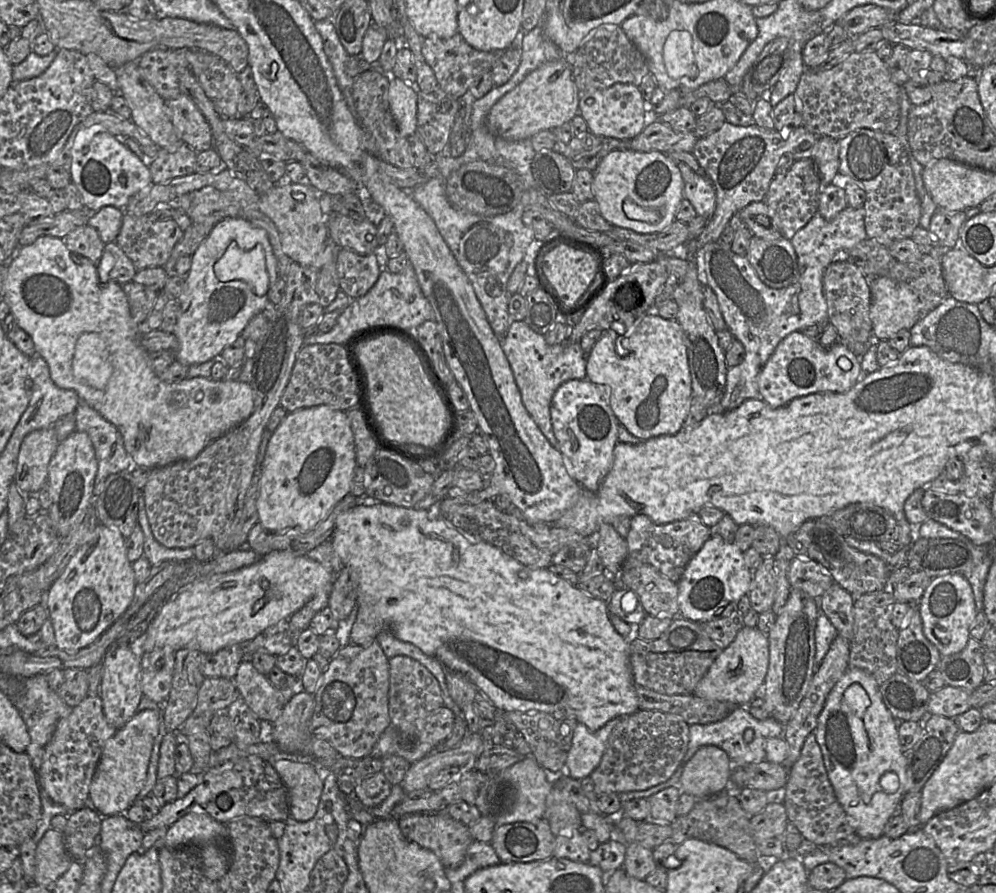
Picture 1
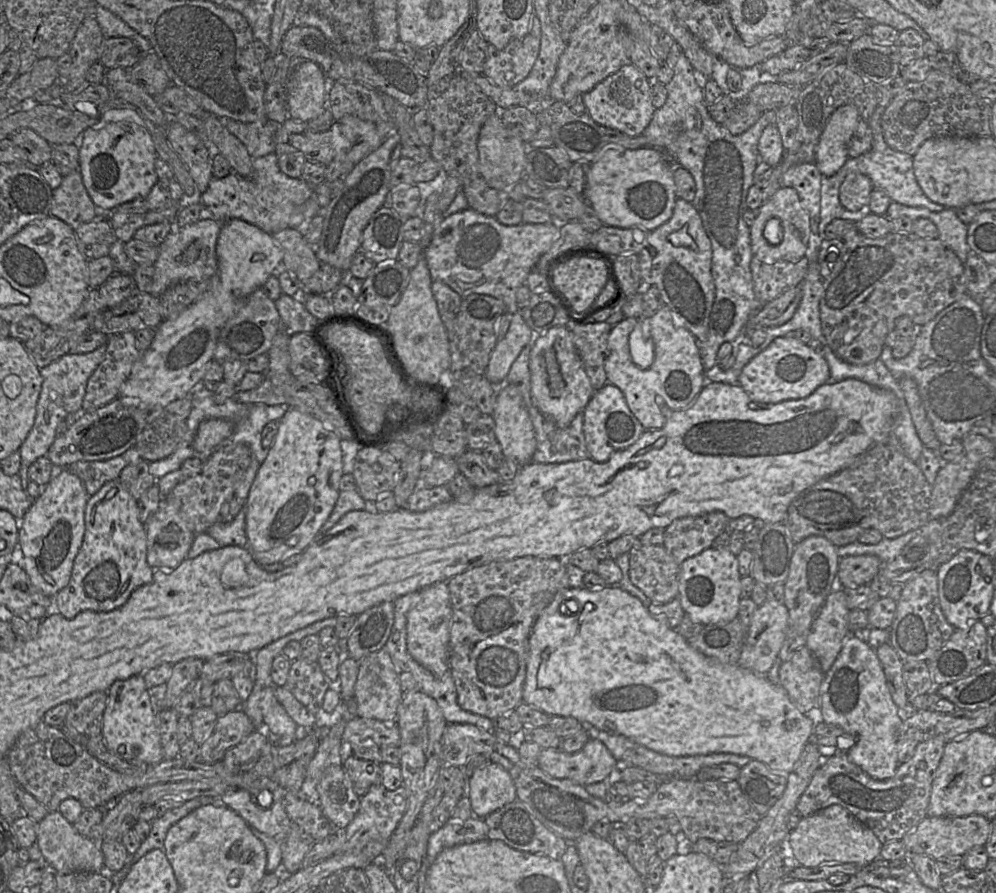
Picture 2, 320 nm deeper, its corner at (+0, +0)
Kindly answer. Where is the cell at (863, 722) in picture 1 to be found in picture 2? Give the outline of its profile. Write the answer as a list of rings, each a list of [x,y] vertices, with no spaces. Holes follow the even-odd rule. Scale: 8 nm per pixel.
[[[849,633],[846,636],[839,655],[824,675],[821,685],[820,711],[823,722],[839,726],[845,732],[855,737],[855,745],[847,752],[851,762],[859,766],[875,780],[882,781],[895,775],[899,766],[897,742],[903,715],[892,699],[883,667],[876,654],[876,649],[873,649],[868,643],[859,640],[854,633]]]

